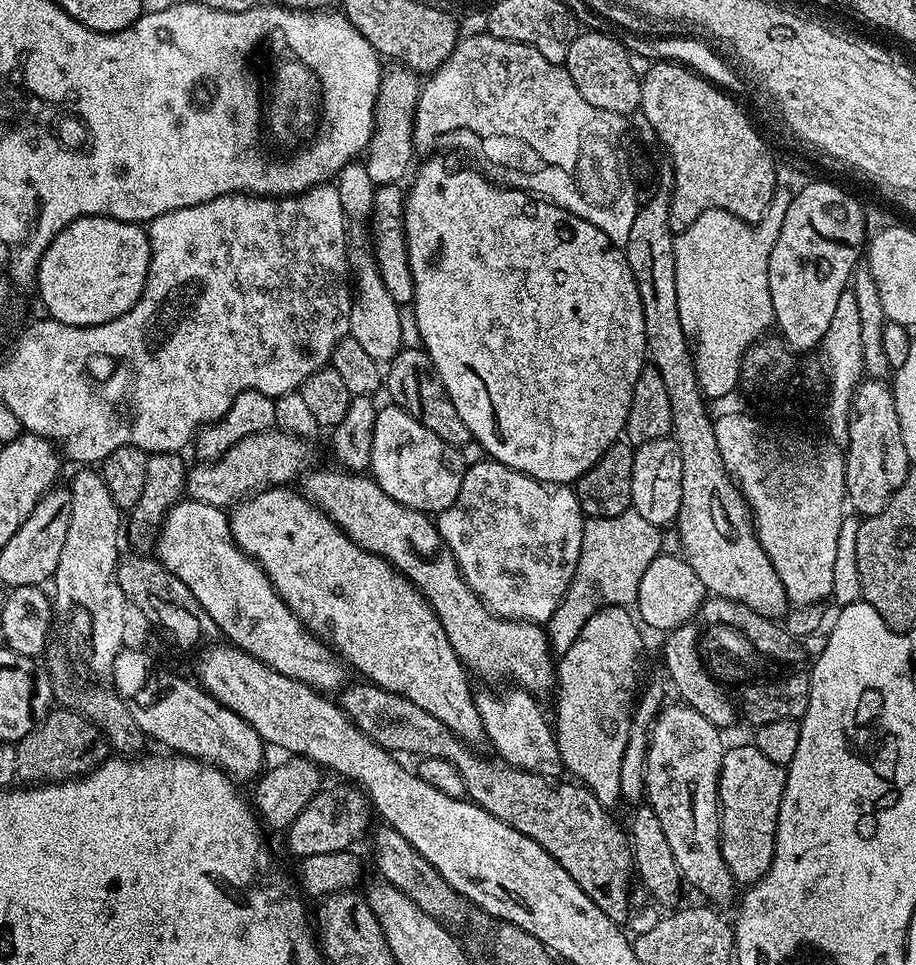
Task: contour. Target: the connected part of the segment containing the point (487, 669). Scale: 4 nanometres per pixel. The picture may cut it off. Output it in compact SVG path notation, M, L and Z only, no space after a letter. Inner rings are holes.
M315 468L299 477L299 491L303 492L311 504L323 510L355 544L387 560L401 576L408 579L424 595L424 599L434 610L438 622L442 622L442 630L446 630L446 638L454 654L473 677L481 676L484 682L504 680L500 682L511 682L515 687L525 688L527 692L533 694L553 691L557 665L554 663L554 653L548 642L547 631L541 625L532 624L528 620L504 620L501 616L490 612L464 581L464 575L461 574L456 559L444 539L440 537L437 521L429 513L419 512L410 506L402 506L402 502L394 502L394 498L390 498L390 494L386 494L386 490L382 490L382 486L378 486L378 482L372 479L371 475L353 474L347 470L331 472L328 468Z

